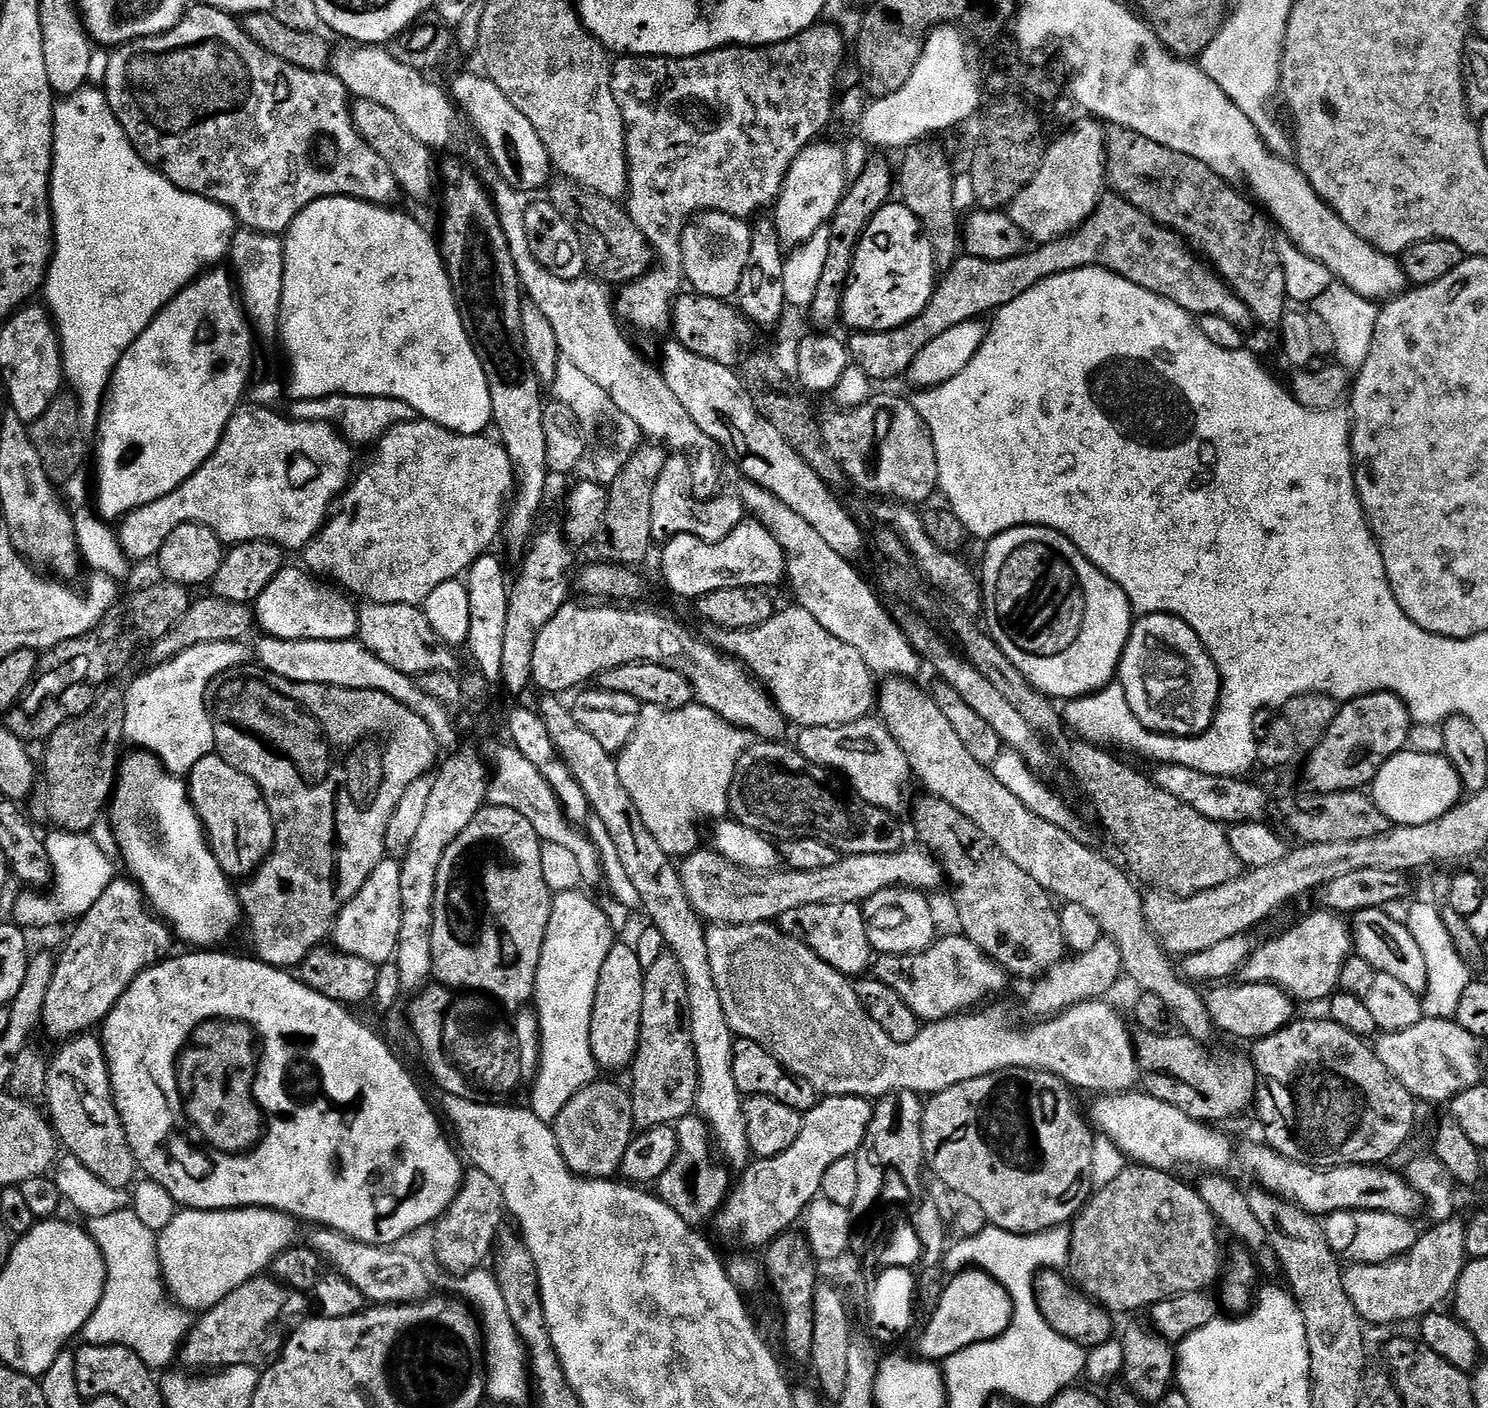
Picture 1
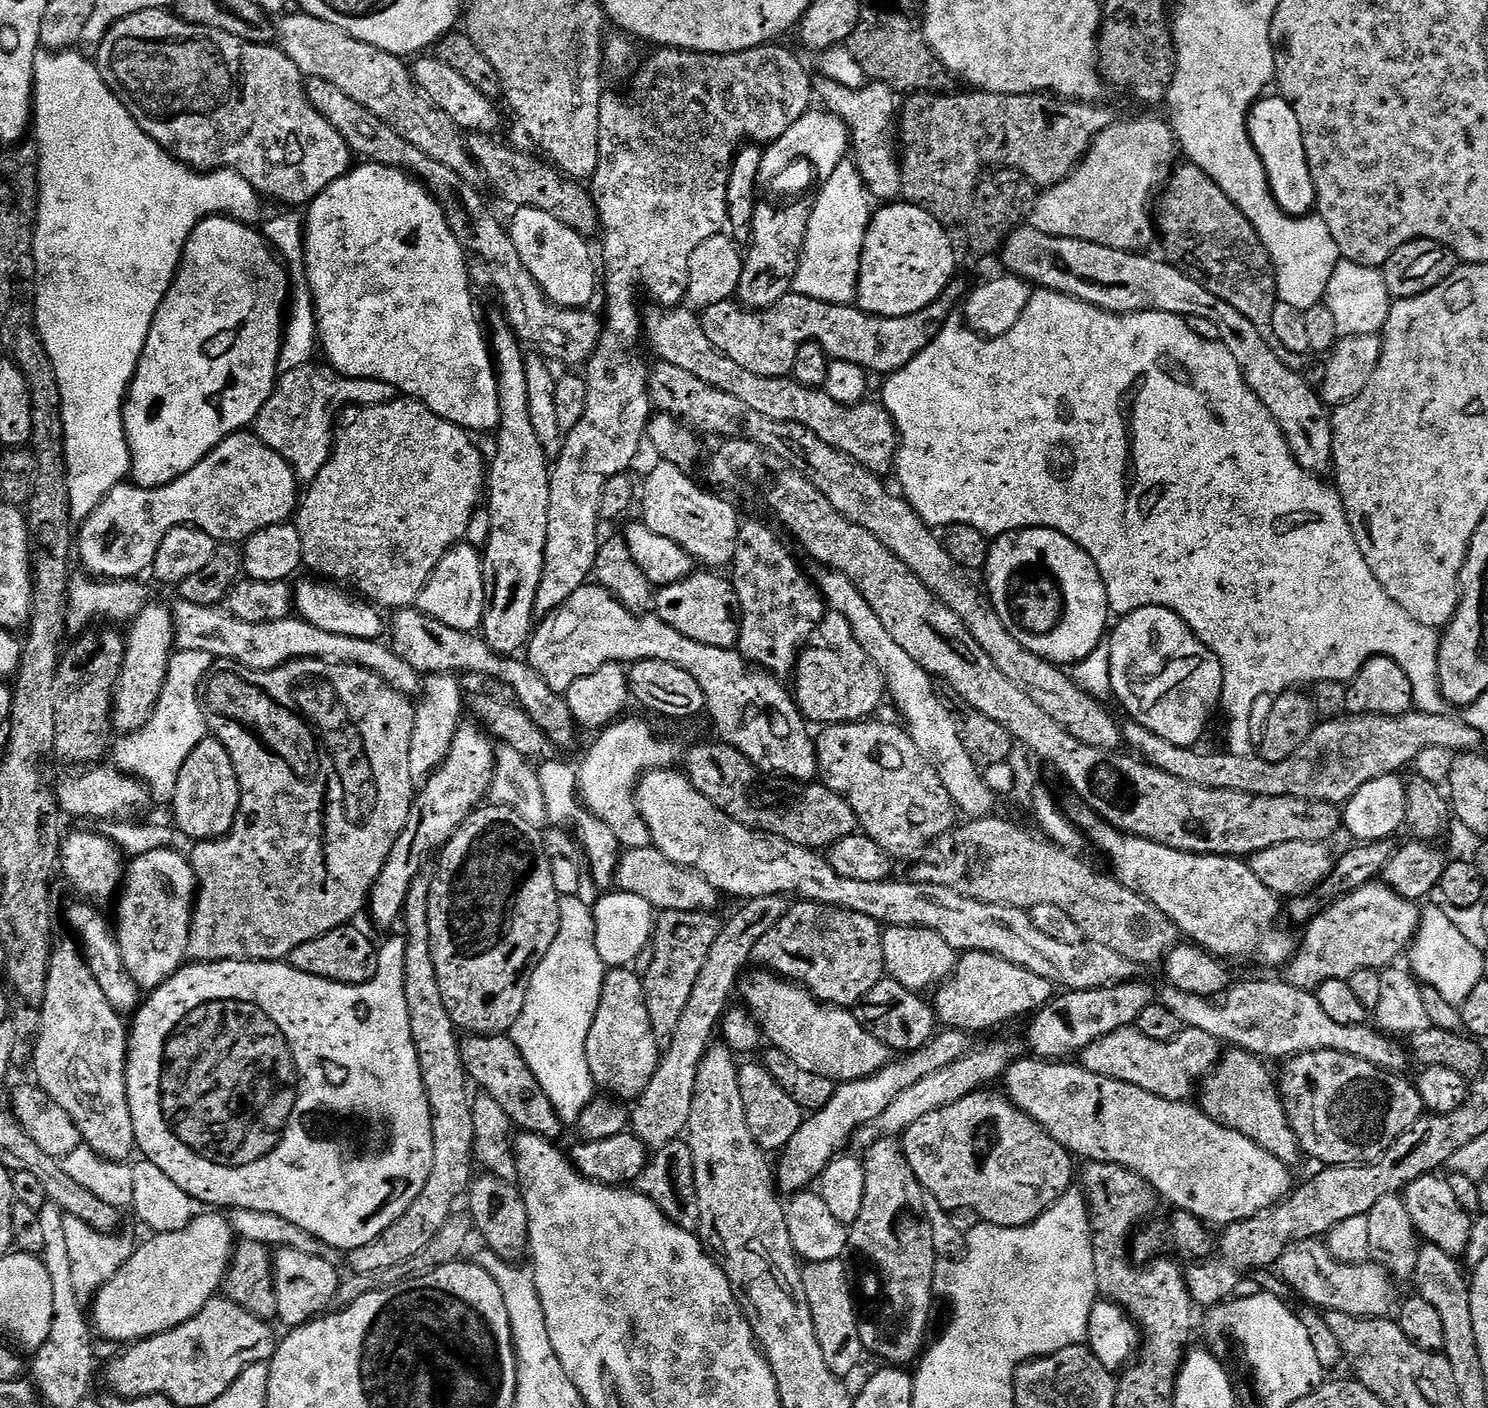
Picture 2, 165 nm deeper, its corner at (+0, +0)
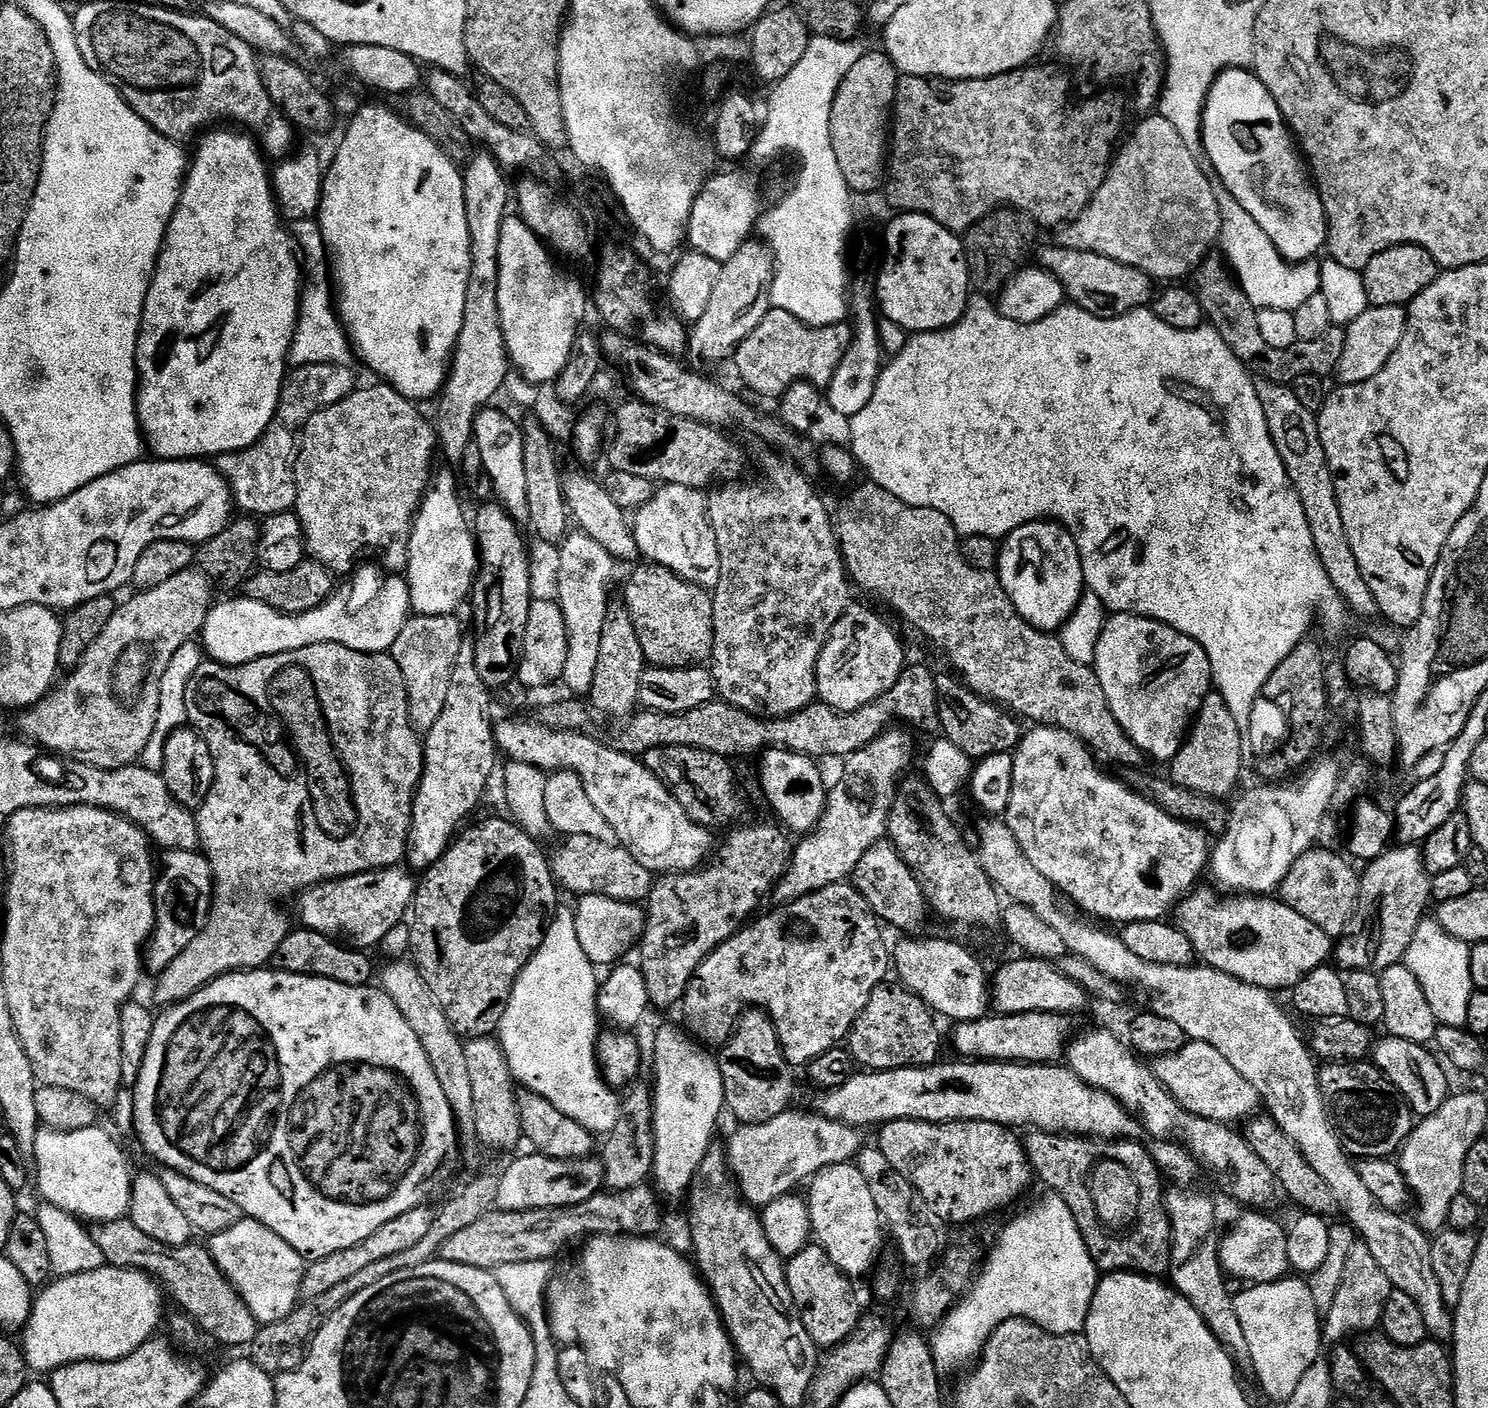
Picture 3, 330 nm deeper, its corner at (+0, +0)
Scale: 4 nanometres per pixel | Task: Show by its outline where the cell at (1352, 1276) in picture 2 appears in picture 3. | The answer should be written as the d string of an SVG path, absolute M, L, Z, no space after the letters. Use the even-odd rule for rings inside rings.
M1260 1210L1245 1211L1245 1216L1236 1220L1236 1225L1219 1241L1218 1251L1221 1266L1229 1277L1237 1276L1248 1280L1249 1285L1269 1284L1285 1279L1289 1275L1290 1265L1287 1254L1288 1232L1276 1220L1271 1220Z

